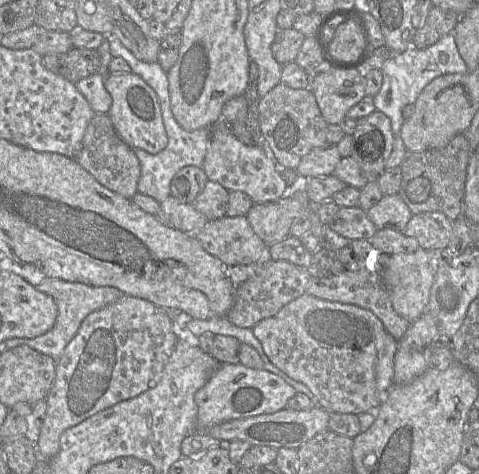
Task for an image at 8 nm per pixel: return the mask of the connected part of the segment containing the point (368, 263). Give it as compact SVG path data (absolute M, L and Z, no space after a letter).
M356 239L350 242L353 260L359 262L356 270L343 269L332 277L311 277L305 293L314 297L353 304L373 312L382 322L386 331L399 341L406 333L410 323L401 317L393 308L388 291L382 279L382 253L373 247L369 240Z

